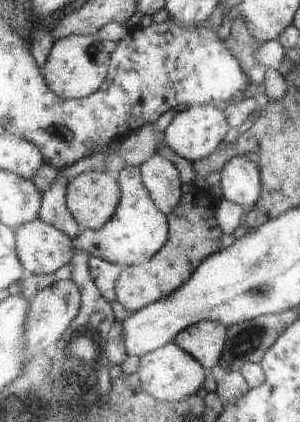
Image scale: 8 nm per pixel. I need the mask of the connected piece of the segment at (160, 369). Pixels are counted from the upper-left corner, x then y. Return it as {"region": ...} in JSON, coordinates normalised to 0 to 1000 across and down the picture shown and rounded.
{"region":[[[567,813],[467,848],[467,900],[487,929],[537,950],[580,957],[667,929],[693,900],[683,867],[593,813]]]}

